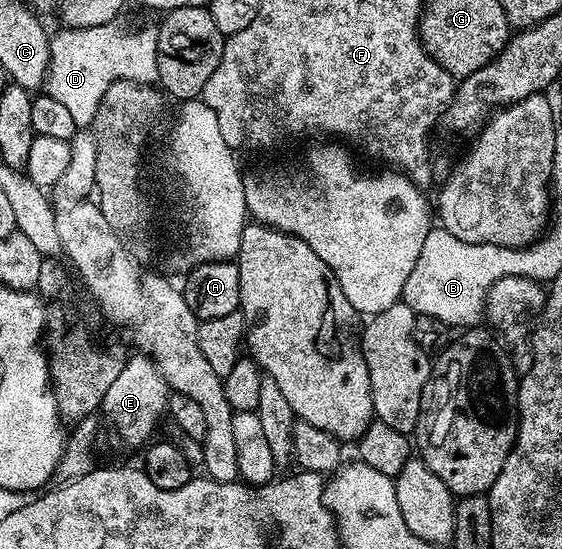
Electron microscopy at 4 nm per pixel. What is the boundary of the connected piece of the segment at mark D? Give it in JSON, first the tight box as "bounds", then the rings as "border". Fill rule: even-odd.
{"bounds":[44,25,158,129],"border":[[[111,25],[109,27],[84,27],[81,29],[62,29],[62,32],[57,36],[56,34],[50,40],[50,69],[46,76],[44,84],[45,94],[56,97],[56,101],[60,101],[72,112],[72,118],[76,120],[76,125],[80,129],[86,129],[91,126],[96,117],[96,109],[100,105],[100,101],[104,97],[104,93],[108,93],[108,87],[113,82],[120,81],[134,81],[136,83],[149,83],[151,85],[158,83],[158,33],[153,26],[142,27],[138,32],[125,31],[124,28],[118,27],[119,25]]]}

